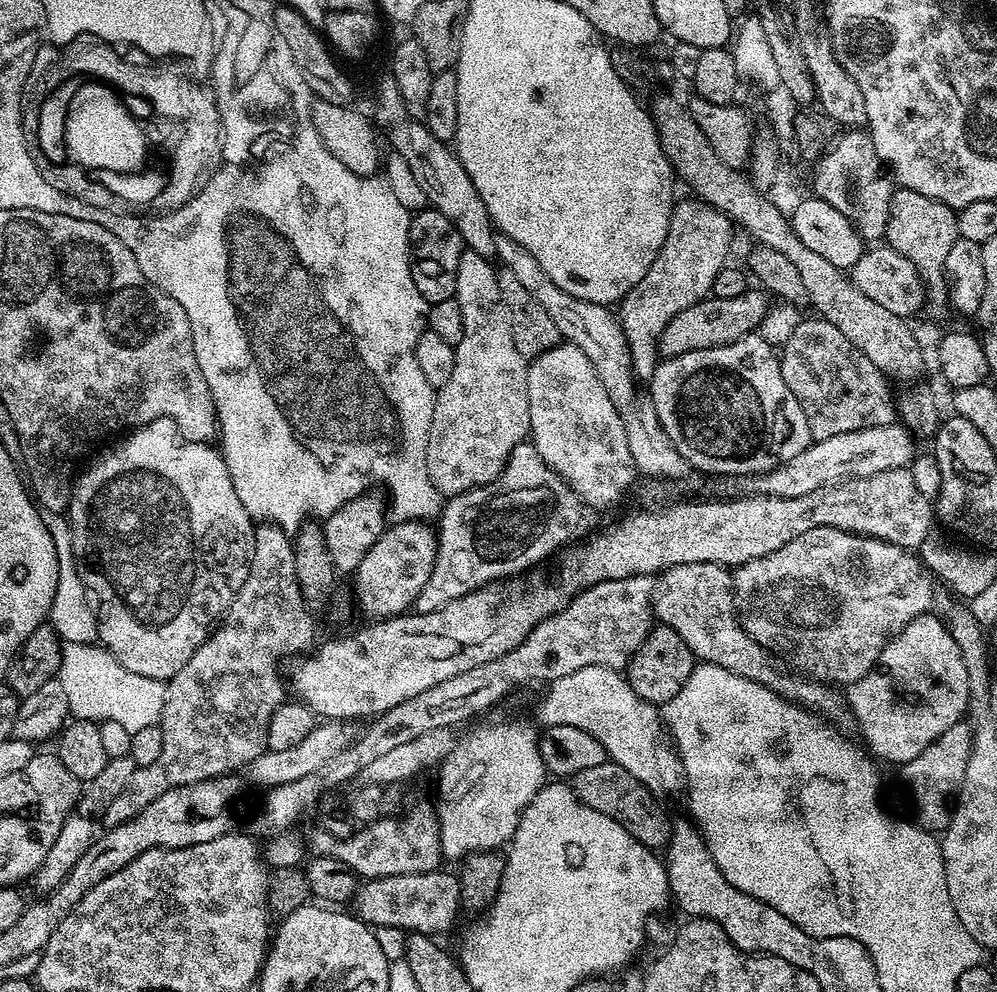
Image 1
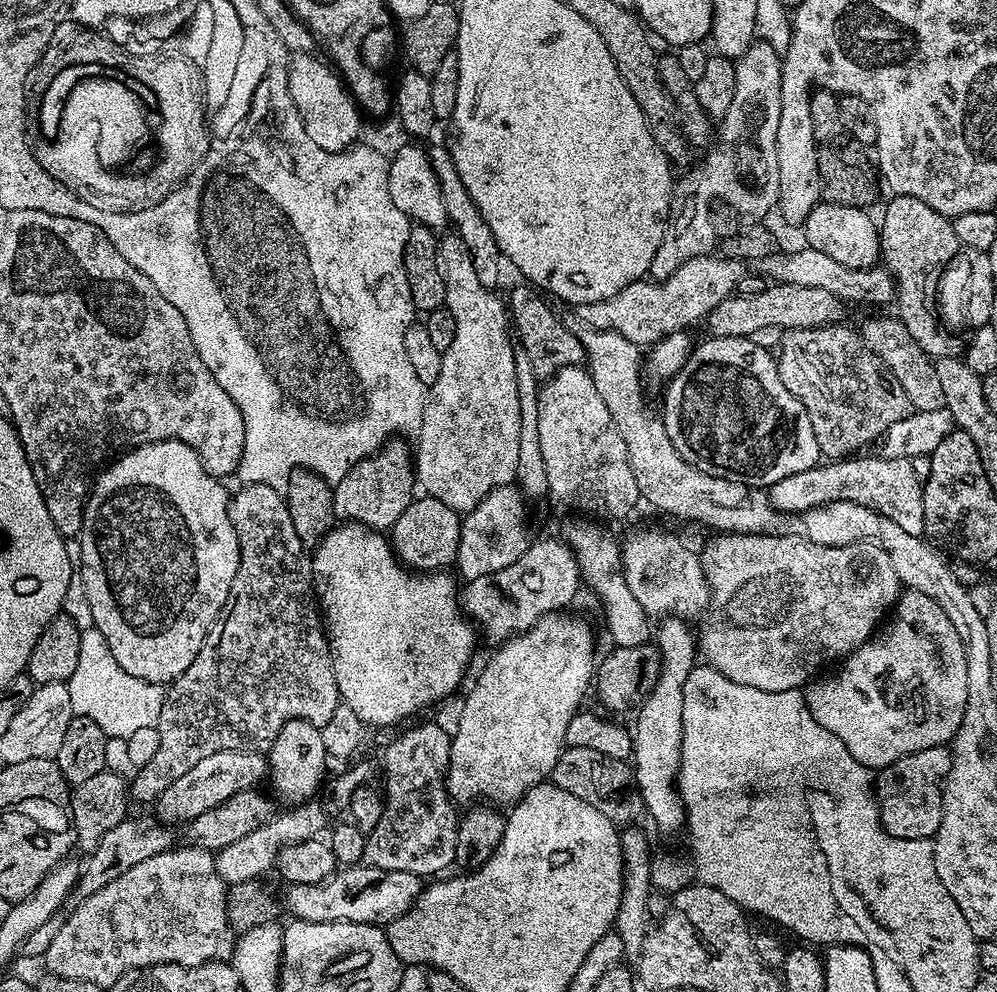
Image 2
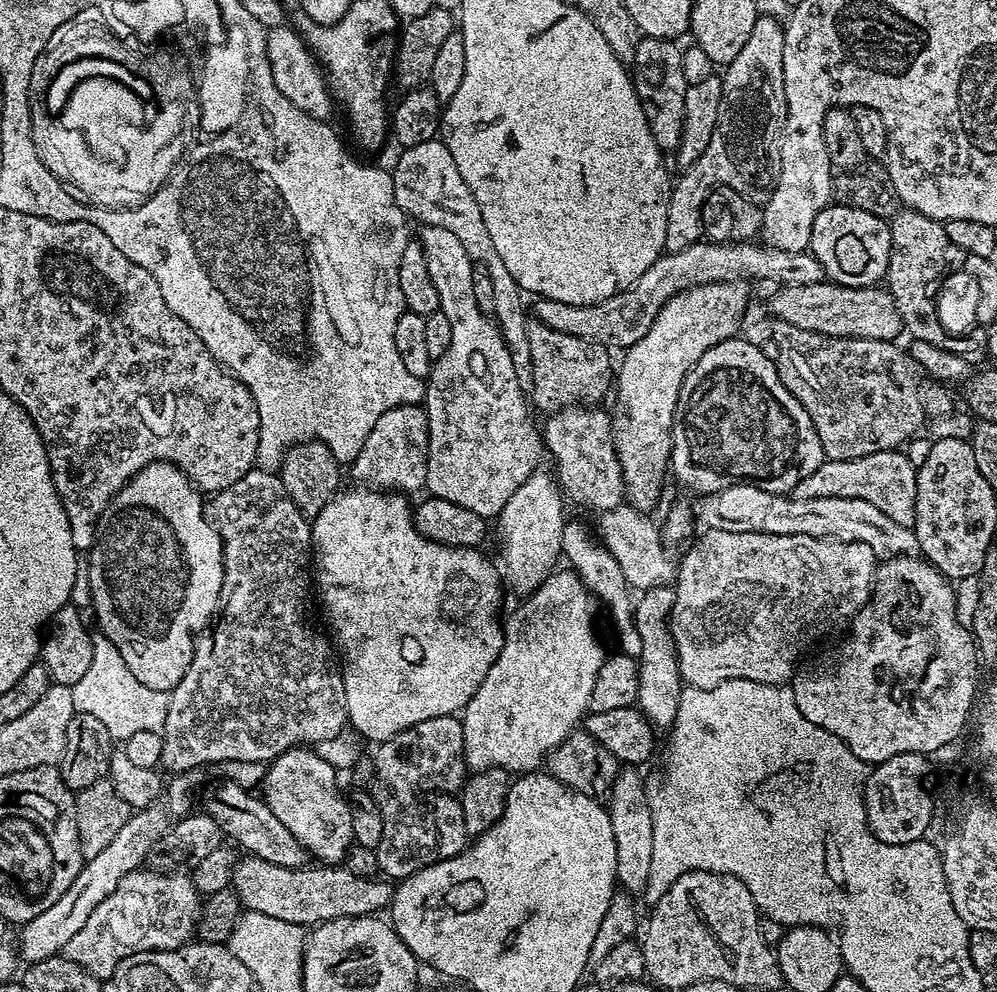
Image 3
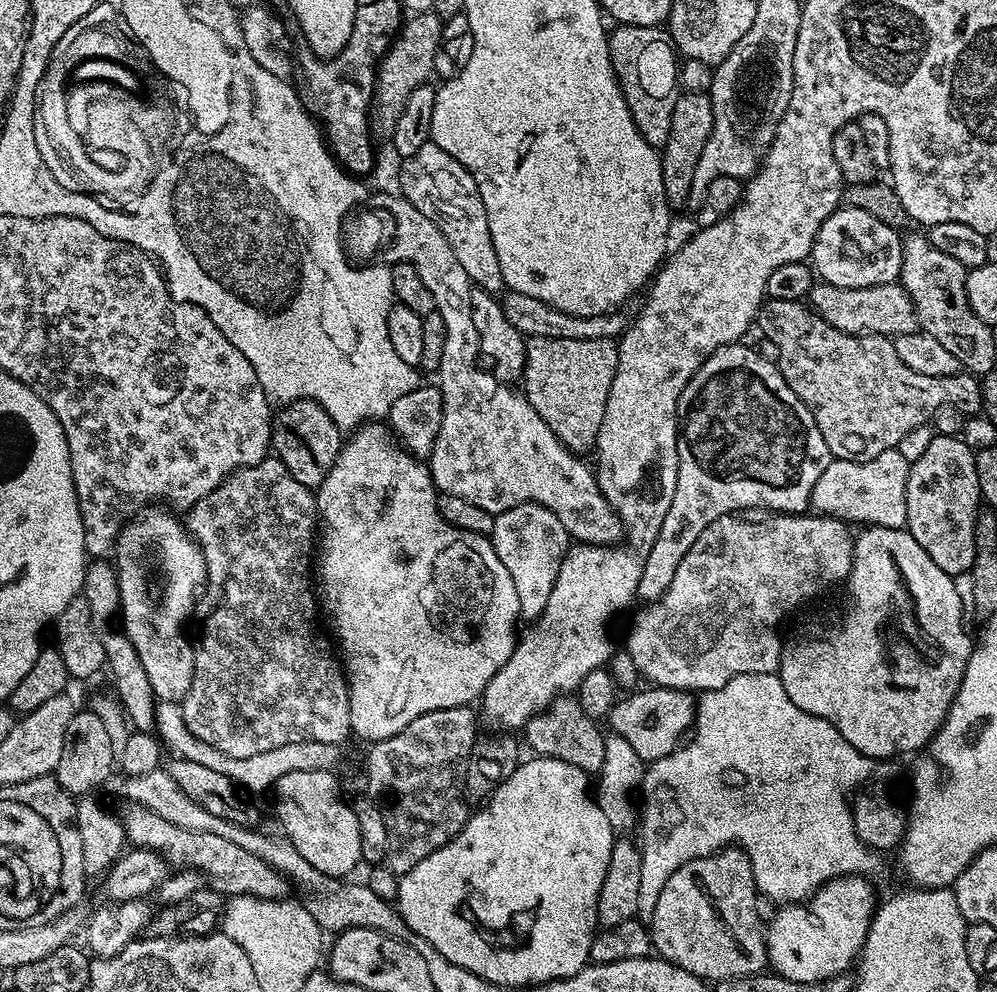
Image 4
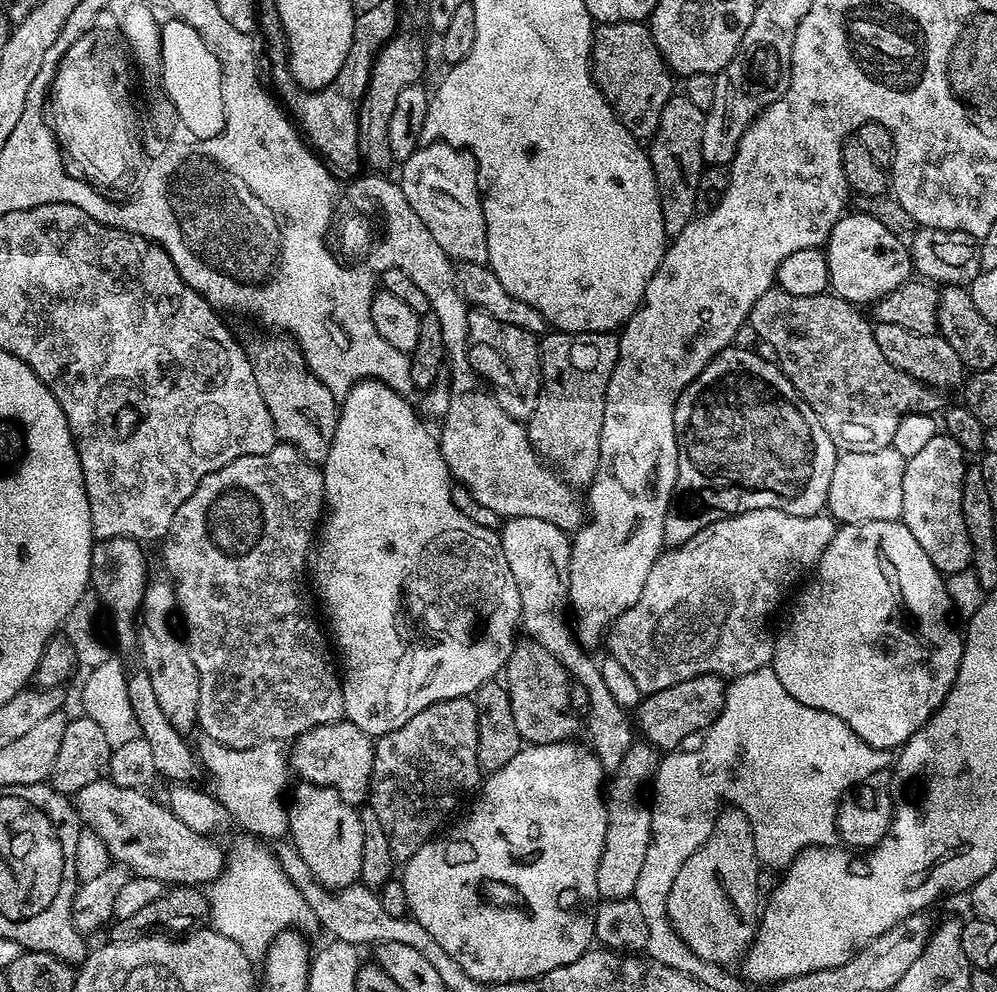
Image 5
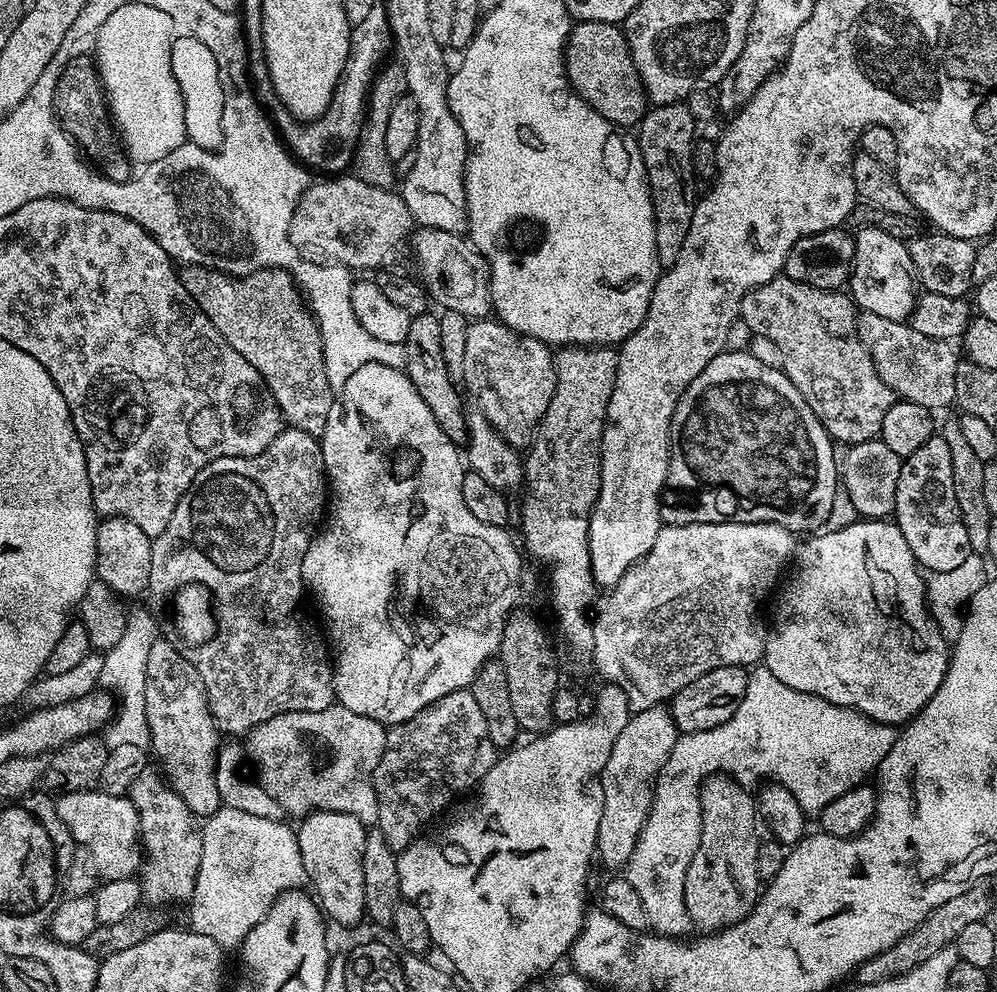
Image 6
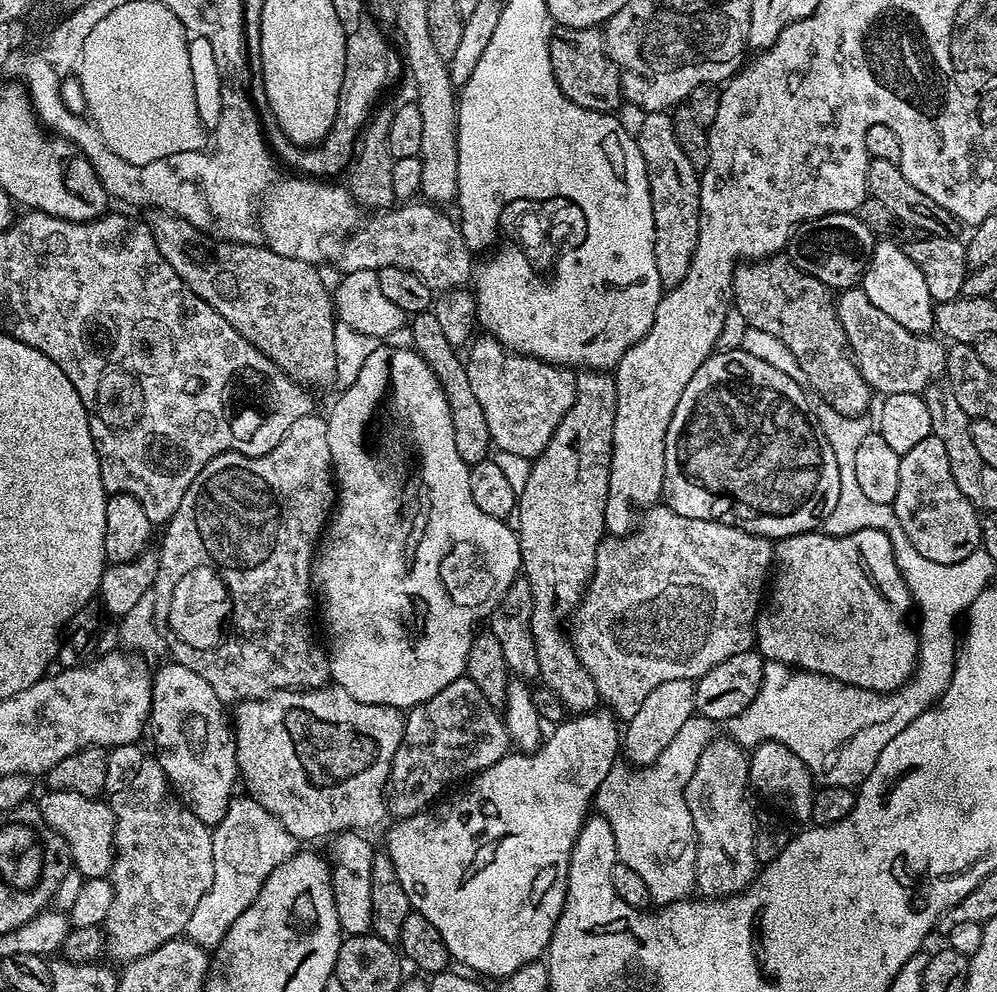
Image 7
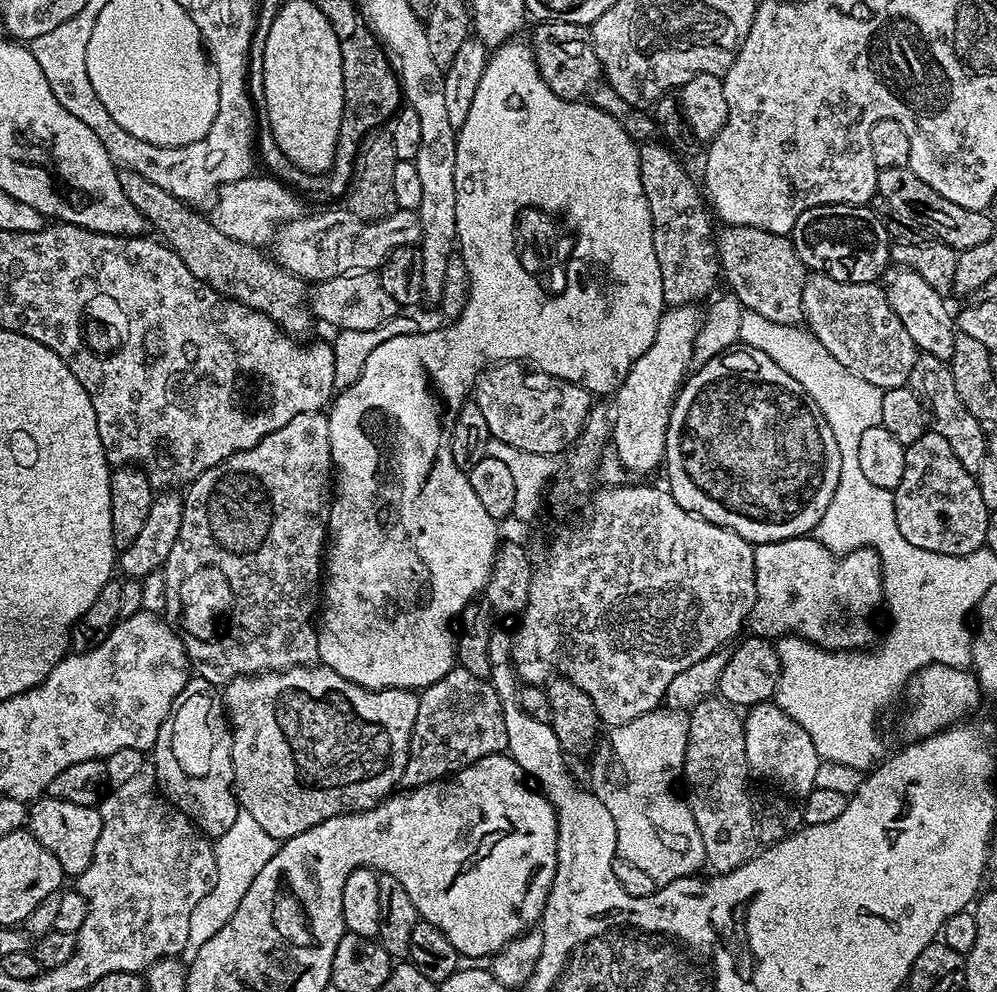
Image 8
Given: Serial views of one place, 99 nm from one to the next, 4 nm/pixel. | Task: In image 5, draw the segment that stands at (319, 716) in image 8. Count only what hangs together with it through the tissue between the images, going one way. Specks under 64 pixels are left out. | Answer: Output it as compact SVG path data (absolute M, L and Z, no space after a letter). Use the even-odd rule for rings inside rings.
M346 718L335 720L333 724L311 728L297 736L290 744L291 771L306 784L317 784L334 789L342 799L353 806L367 801L368 784L372 781L373 737L358 730Z

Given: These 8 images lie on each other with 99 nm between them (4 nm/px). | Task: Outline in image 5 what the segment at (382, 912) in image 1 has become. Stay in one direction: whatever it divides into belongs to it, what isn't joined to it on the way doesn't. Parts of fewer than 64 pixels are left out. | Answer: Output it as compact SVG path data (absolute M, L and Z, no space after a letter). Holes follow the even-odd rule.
M101 778L74 793L74 807L83 827L94 830L94 834L106 842L106 850L110 850L113 861L119 867L127 868L132 876L158 878L165 886L207 886L217 880L224 869L225 853L212 841L215 839L190 830L190 826L184 825L159 799L151 800L148 794L147 791L118 786L110 779Z

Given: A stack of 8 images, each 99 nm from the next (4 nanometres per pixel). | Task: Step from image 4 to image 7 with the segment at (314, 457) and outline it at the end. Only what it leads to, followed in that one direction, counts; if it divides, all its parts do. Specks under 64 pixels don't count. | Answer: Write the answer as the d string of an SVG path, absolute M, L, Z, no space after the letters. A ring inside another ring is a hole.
M149 211L146 223L162 258L166 258L170 266L174 266L174 274L182 278L184 285L198 294L202 302L214 306L214 310L218 310L218 314L222 314L222 318L226 318L226 322L230 322L230 326L234 326L238 334L242 334L258 350L262 350L262 354L270 357L290 379L313 389L333 383L334 350L338 346L335 330L338 324L334 319L334 300L330 295L330 288L324 285L324 280L320 277L321 269L317 265L307 264L298 258L286 258L267 246L227 242L215 244L204 233L190 226L190 222L172 216L169 212Z

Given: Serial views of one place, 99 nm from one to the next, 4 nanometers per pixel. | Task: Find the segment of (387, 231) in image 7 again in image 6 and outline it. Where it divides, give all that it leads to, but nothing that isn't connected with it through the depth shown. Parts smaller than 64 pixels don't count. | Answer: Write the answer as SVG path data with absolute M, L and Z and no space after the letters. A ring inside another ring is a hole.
M417 227L414 232L414 252L416 248L416 268L418 279L424 285L425 292L433 301L441 304L441 309L457 311L469 321L483 320L493 315L492 310L492 269L490 261L472 245L472 241L459 232L434 230L433 228Z

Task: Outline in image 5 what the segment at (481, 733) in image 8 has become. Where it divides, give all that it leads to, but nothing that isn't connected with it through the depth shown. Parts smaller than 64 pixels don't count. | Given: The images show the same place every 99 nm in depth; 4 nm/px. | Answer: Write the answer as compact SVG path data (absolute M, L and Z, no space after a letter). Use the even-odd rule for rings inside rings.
M467 696L450 698L418 710L410 722L398 726L375 741L372 749L372 781L368 784L367 803L378 814L382 830L386 830L386 842L390 842L390 854L397 865L407 864L428 840L445 827L444 819L460 804L468 788L475 789L482 780L478 762L478 710L475 699Z

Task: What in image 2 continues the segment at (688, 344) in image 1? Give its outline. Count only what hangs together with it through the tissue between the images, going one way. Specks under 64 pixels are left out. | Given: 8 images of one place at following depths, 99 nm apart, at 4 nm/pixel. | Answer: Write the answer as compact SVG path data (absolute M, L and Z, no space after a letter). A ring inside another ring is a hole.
M769 283L762 294L733 294L727 296L706 317L706 325L713 337L750 337L758 327L776 326L783 330L790 328L821 328L827 324L838 324L845 319L846 305L830 290L818 290L815 286L790 286Z

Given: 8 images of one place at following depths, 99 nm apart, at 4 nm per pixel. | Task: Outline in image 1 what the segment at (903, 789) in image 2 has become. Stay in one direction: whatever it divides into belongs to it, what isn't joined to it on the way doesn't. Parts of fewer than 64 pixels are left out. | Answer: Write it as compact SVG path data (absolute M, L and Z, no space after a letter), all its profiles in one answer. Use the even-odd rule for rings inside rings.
M961 722L950 726L946 734L942 734L918 758L910 758L910 762L902 765L904 772L904 788L912 799L912 808L916 811L915 823L928 829L933 834L943 833L948 823L952 821L953 805L950 801L959 789L962 778L966 774L966 762L970 758L972 745L971 723Z

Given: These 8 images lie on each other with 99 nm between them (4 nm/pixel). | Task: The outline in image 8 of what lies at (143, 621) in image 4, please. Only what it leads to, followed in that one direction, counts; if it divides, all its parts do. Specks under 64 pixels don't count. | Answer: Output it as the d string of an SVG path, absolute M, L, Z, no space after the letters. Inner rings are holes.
M192 678L188 681L187 691L177 698L172 712L162 722L158 730L154 763L156 765L156 782L165 797L177 805L181 812L187 812L196 827L209 838L226 834L234 823L234 818L242 811L236 802L232 787L232 730L224 711L224 701L219 695L211 696L214 685L209 680Z

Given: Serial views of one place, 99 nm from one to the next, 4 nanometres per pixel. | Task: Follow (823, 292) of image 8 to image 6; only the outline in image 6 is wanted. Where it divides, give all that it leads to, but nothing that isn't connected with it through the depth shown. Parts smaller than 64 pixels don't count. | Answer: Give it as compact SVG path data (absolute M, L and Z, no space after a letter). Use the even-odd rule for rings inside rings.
M860 312L856 317L858 338L862 346L870 354L882 382L890 386L900 400L910 403L924 404L924 380L944 380L951 382L956 373L958 352L947 340L926 338L926 334L918 334L911 323L882 318L878 314Z

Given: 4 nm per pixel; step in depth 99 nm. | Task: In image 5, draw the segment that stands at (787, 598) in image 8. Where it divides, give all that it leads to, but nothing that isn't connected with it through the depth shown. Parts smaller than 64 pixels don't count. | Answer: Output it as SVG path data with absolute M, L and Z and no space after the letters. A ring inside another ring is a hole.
M902 522L845 524L837 527L835 538L829 542L820 556L820 563L799 585L799 588L800 593L793 598L792 605L789 606L788 613L780 624L780 629L775 629L774 632L771 675L776 676L782 686L786 686L791 699L802 702L804 708L813 708L823 715L842 718L842 722L850 726L850 730L854 730L854 734L858 734L858 738L862 738L862 742L866 742L871 748L899 749L936 713L936 708L952 689L958 674L958 666L962 662L964 638L959 631L956 633L952 629L952 624L948 621L950 601L945 577L936 569L934 562L930 562L926 550L918 546L914 534L910 534L910 530Z

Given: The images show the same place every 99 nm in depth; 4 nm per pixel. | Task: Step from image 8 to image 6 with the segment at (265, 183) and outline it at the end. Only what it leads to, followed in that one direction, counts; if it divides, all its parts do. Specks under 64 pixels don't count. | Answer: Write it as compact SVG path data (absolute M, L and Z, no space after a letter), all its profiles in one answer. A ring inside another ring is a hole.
M340 174L335 178L321 180L324 180L321 184L309 183L292 219L292 241L304 259L315 264L339 266L349 270L380 270L403 258L404 251L407 248L409 251L410 241L414 236L414 221L412 212L399 191L370 186L370 182L362 182L354 174Z

